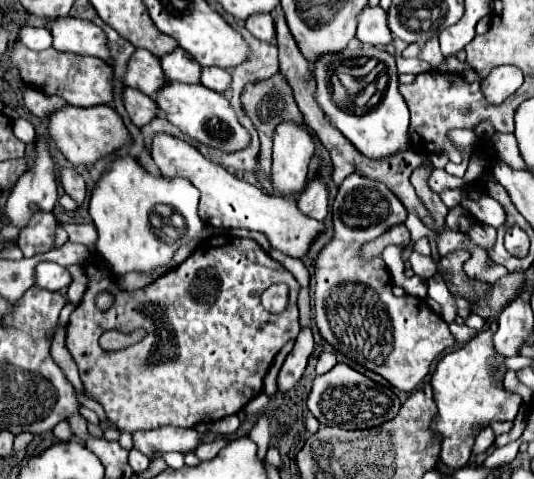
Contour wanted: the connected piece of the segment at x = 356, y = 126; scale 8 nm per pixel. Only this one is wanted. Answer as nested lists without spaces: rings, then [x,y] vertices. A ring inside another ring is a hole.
[[[366,46],[364,48],[358,48],[358,50],[342,50],[342,52],[336,52],[336,54],[326,54],[326,56],[318,56],[318,60],[314,62],[314,78],[316,78],[316,102],[320,104],[320,108],[324,110],[326,118],[330,120],[332,126],[336,126],[364,156],[370,156],[370,158],[386,158],[386,156],[392,156],[396,152],[402,152],[406,150],[410,144],[408,144],[408,124],[410,124],[410,112],[408,112],[408,106],[404,102],[404,98],[400,96],[398,92],[398,74],[396,74],[396,62],[394,58],[384,52],[384,50],[378,50],[376,48],[376,58],[382,60],[386,66],[388,66],[388,84],[386,84],[386,90],[382,92],[380,100],[366,108],[364,114],[350,114],[350,112],[344,112],[342,108],[336,106],[336,102],[332,100],[332,92],[330,92],[330,86],[328,86],[328,66],[336,60],[344,60],[344,58],[358,58],[358,56],[366,56],[366,58],[372,58],[374,56],[374,50],[368,50]]]

